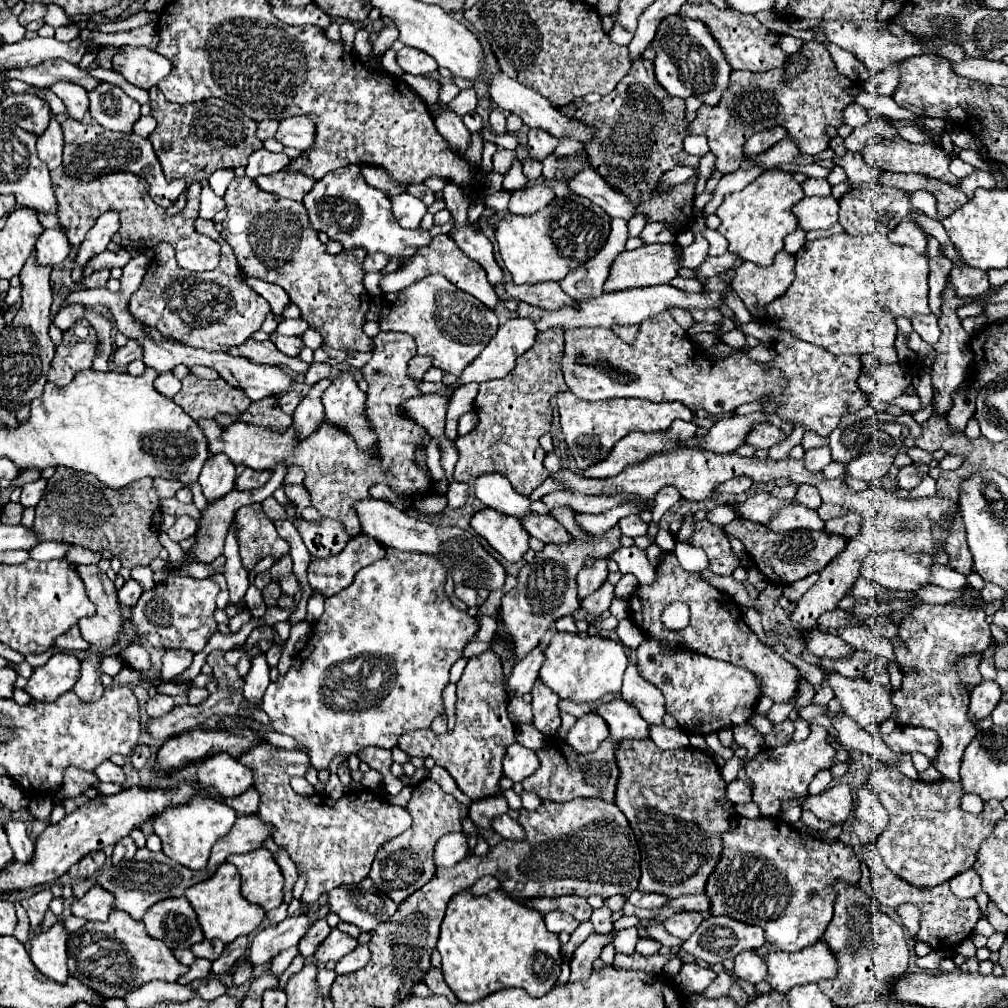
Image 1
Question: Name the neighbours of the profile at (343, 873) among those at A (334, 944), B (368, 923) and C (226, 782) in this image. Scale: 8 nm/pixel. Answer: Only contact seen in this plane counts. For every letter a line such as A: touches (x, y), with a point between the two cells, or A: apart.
A: apart
B: touches (348, 883)
C: touches (249, 767)

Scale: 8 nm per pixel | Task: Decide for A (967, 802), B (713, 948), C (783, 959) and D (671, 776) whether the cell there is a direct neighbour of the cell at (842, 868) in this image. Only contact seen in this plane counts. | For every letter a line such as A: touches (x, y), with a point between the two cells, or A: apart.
A: apart
B: touches (741, 921)
C: touches (799, 949)
D: touches (722, 851)

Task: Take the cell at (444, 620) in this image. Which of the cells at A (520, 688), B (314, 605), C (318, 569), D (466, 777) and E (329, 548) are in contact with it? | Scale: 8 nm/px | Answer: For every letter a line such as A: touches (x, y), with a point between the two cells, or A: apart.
A: apart
B: touches (323, 611)
C: touches (356, 574)
D: touches (410, 731)
E: apart

